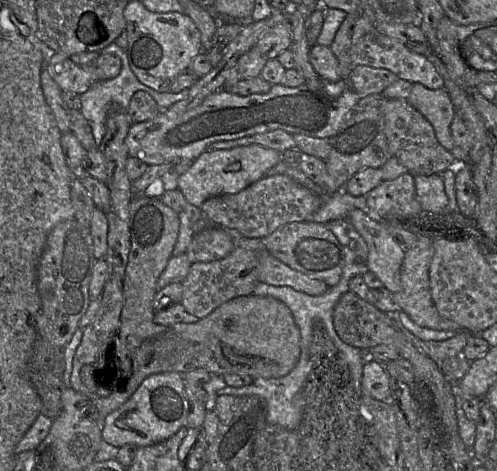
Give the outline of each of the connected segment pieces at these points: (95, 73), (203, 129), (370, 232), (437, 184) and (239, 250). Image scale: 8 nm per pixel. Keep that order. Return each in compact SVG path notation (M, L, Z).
M52 52L48 56L48 69L62 91L81 95L95 82L116 77L121 69L121 60L116 55L99 53L87 64L76 64L70 56Z
M305 83L298 87L276 84L265 94L248 96L222 89L186 112L161 111L152 120L132 123L125 144L131 157L150 166L193 161L214 142L236 140L273 130L329 139L337 134L346 115L360 98L351 88L346 88L336 98L330 98L323 91L311 91Z
M354 209L346 217L364 238L368 247L367 269L392 293L400 290L400 269L405 250L391 236L383 223L367 210Z
M439 174L414 177L416 197L425 213L440 213L448 205L445 186Z
M231 228L223 230L232 238L234 248L225 258L211 262L193 263L182 282L182 305L187 313L202 319L220 305L234 298L252 295L259 283L257 275L258 254L266 250L260 238L247 238Z

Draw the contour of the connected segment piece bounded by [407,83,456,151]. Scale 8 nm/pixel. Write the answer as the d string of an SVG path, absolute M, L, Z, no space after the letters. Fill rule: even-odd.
M413 83L407 101L428 120L438 142L450 151L453 148L450 125L456 111L448 91L444 87L431 90Z

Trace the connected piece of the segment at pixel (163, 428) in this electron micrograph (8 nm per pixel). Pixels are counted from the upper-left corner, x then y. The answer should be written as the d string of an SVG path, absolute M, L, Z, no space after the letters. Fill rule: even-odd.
M166 372L148 376L131 397L105 418L102 437L108 444L120 448L126 444L150 446L167 440L186 426L189 401L182 374Z

